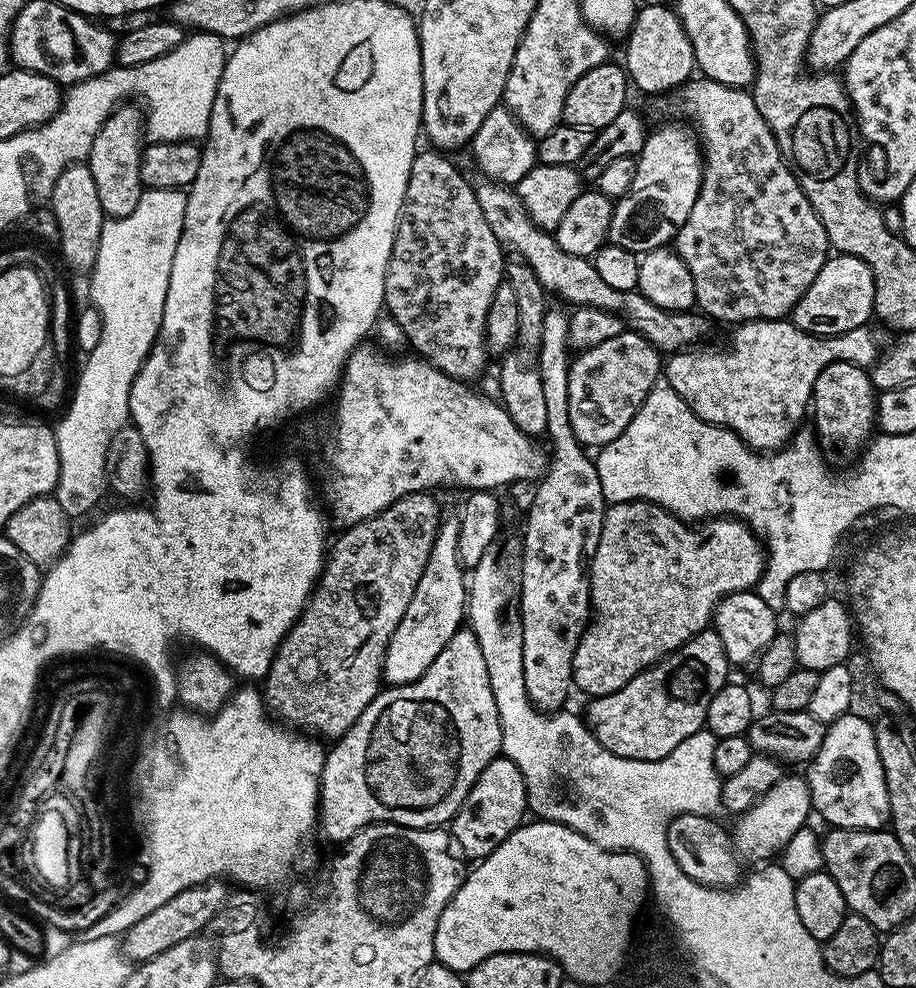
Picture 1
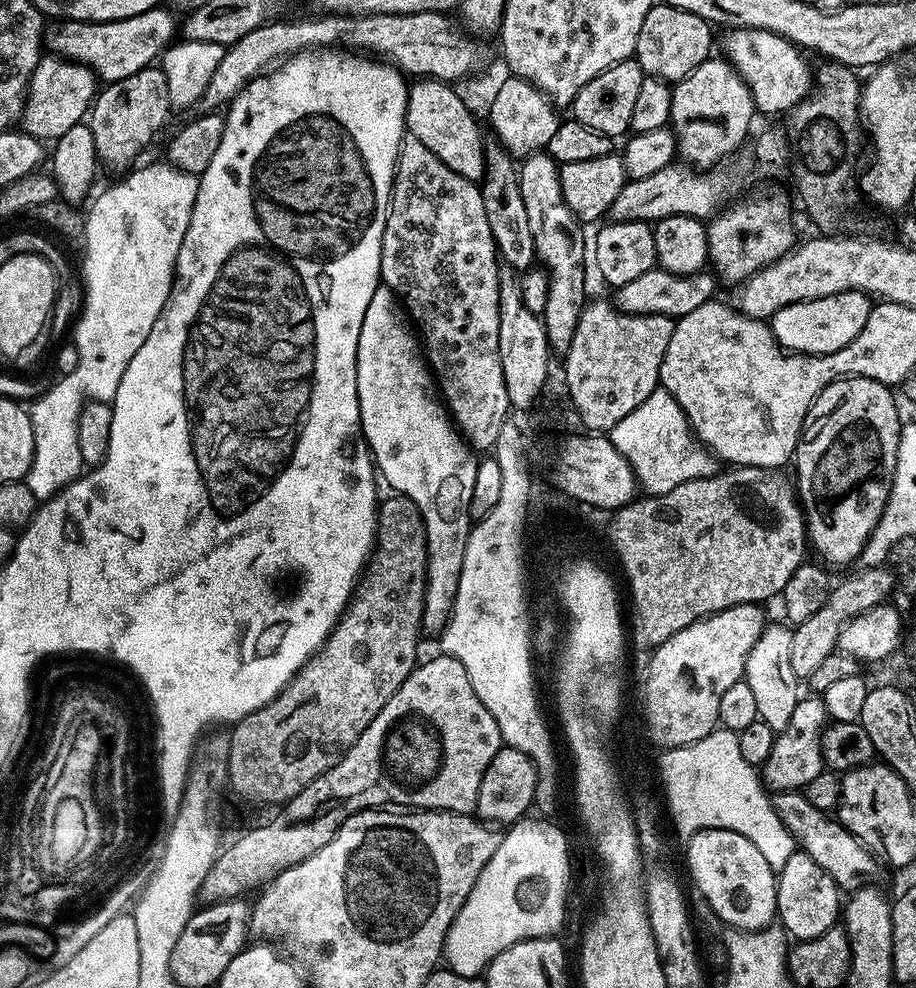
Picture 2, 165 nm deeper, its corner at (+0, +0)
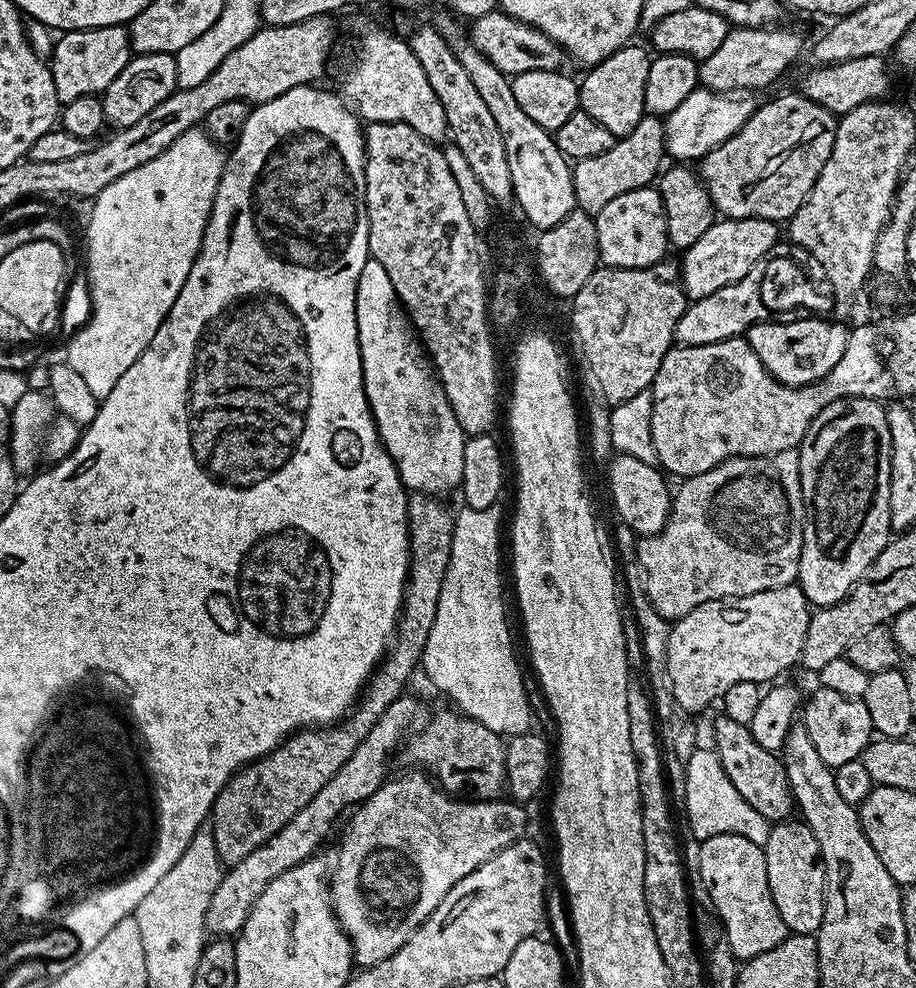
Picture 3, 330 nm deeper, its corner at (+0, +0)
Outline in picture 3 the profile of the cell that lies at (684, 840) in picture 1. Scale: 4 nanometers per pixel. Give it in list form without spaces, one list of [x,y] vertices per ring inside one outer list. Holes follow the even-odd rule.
[[[730,832],[699,841],[700,873],[703,891],[708,891],[720,920],[724,923],[726,942],[737,961],[747,962],[766,950],[774,950],[789,935],[788,927],[774,906],[770,882],[766,878],[764,849],[750,838]]]

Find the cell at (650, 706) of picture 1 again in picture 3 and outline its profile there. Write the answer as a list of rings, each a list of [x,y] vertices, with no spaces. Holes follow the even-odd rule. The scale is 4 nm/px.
[[[799,583],[778,586],[778,590],[762,590],[758,594],[730,596],[727,600],[702,602],[690,614],[675,621],[668,630],[668,669],[674,698],[689,714],[719,701],[734,682],[754,682],[761,686],[775,681],[787,668],[797,667],[802,642],[806,642],[806,626],[810,605]]]

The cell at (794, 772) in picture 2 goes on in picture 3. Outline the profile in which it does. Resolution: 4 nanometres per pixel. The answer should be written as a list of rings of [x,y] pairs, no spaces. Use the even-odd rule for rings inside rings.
[[[813,687],[812,697],[802,704],[802,723],[810,734],[810,742],[818,746],[818,754],[822,754],[822,762],[835,769],[846,766],[846,762],[861,759],[866,746],[874,739],[874,729],[870,722],[870,710],[866,710],[863,699],[851,700],[835,690]]]

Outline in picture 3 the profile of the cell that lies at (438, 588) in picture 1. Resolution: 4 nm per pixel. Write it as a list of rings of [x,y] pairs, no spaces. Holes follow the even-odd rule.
[[[369,259],[362,266],[362,274],[358,274],[358,290],[356,291],[356,325],[358,326],[358,342],[360,343],[360,361],[362,362],[362,378],[364,393],[380,435],[384,449],[390,454],[394,466],[400,475],[405,489],[412,492],[429,492],[432,496],[447,497],[447,492],[455,493],[462,478],[462,450],[466,433],[454,418],[454,410],[446,398],[446,390],[436,376],[428,354],[412,327],[412,321],[400,303],[390,278],[386,274],[382,262]]]

